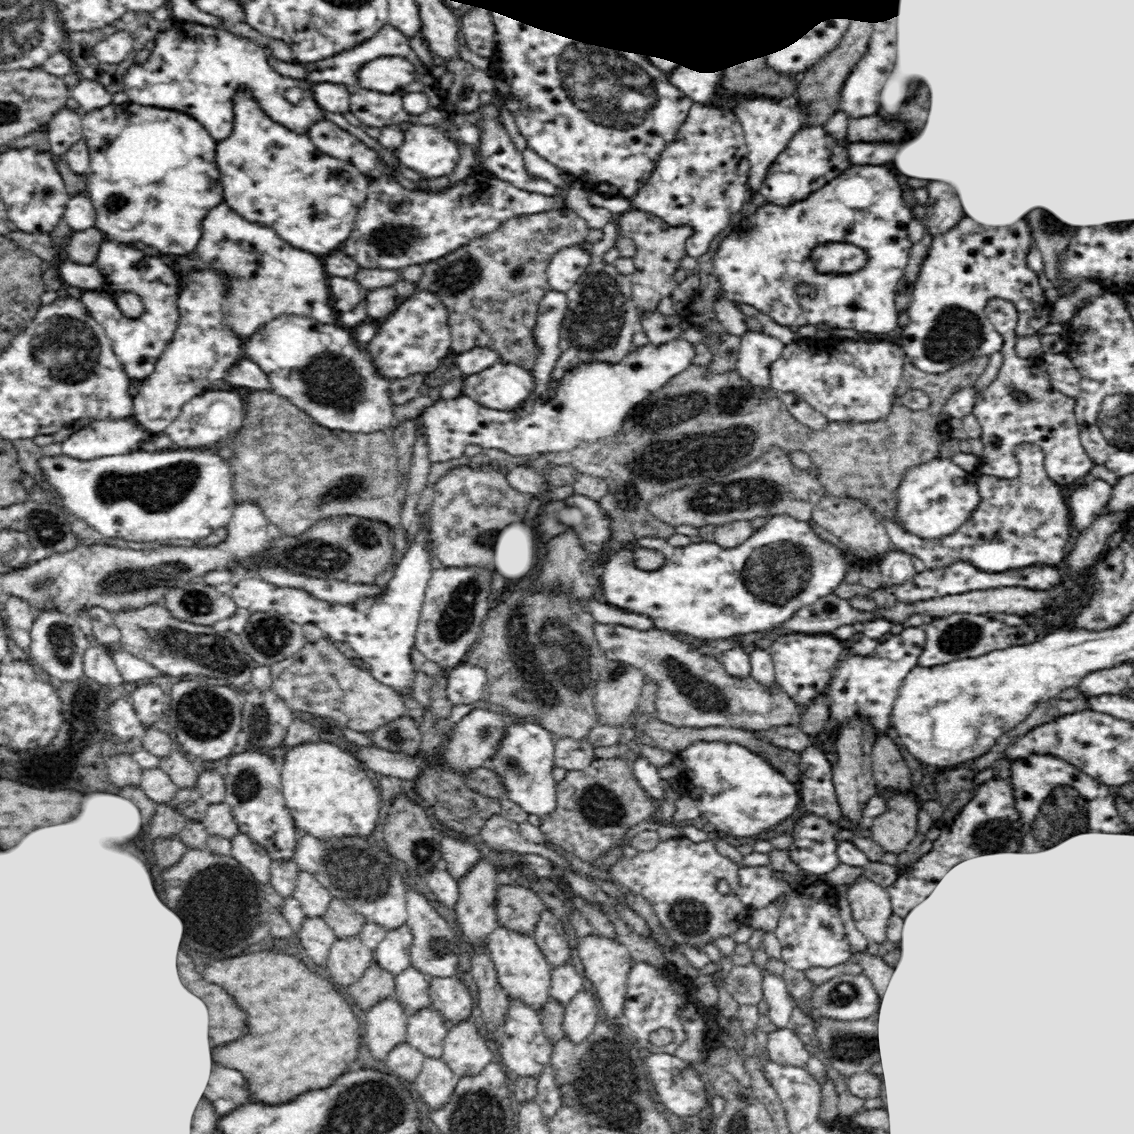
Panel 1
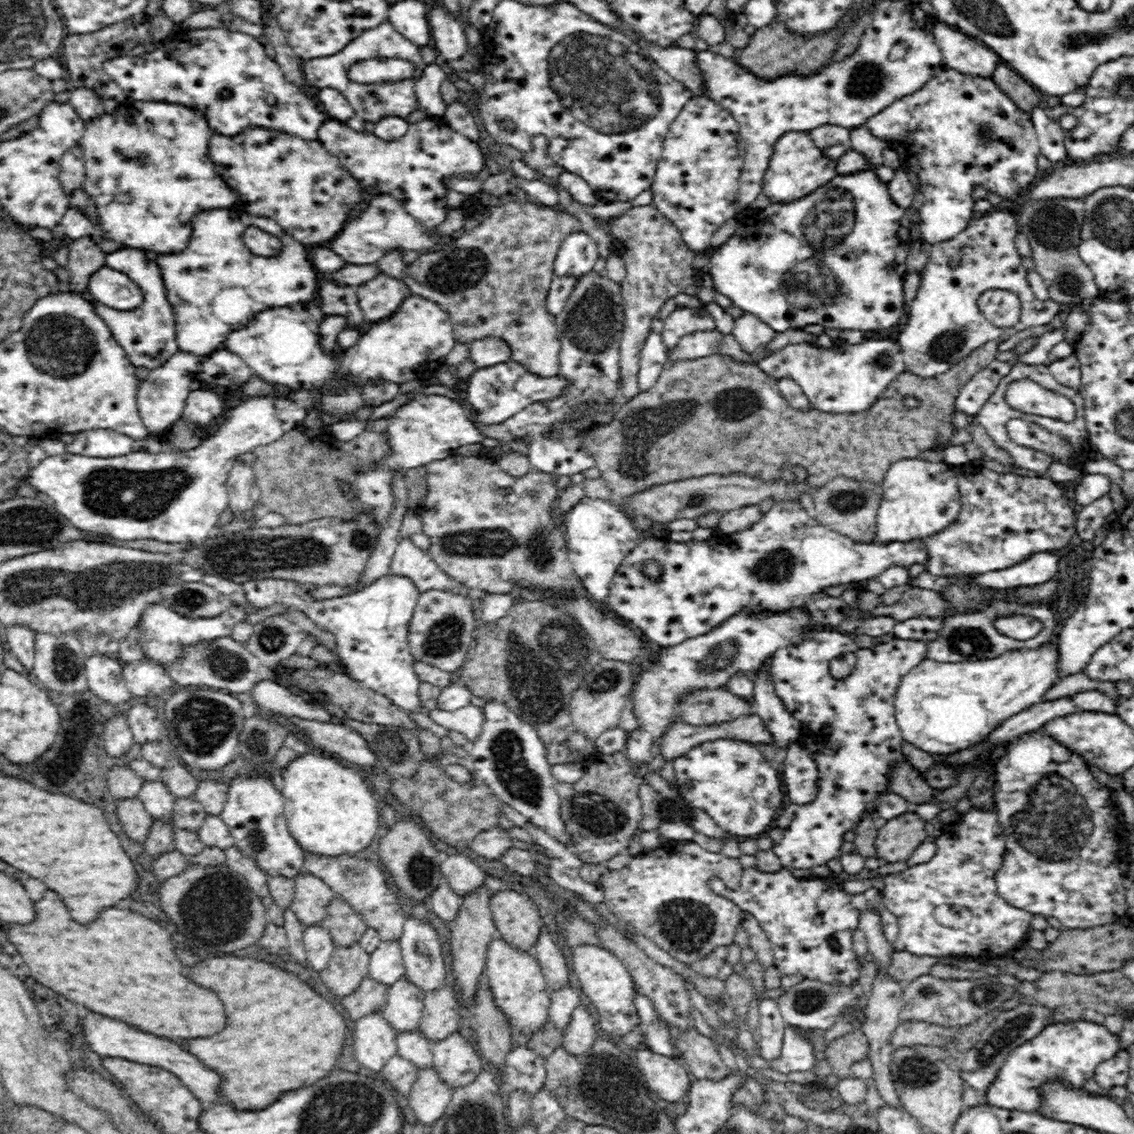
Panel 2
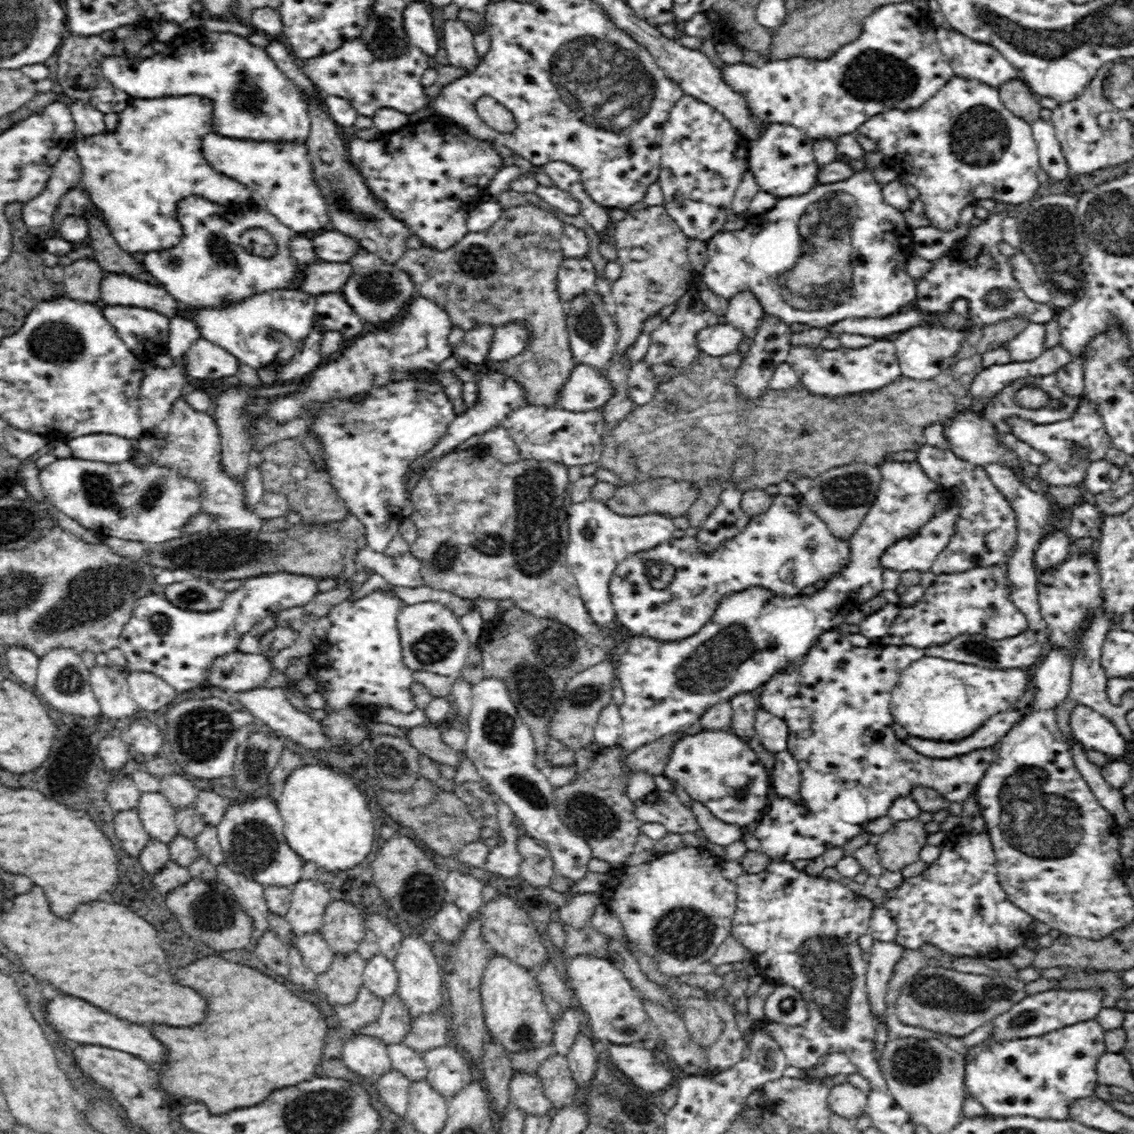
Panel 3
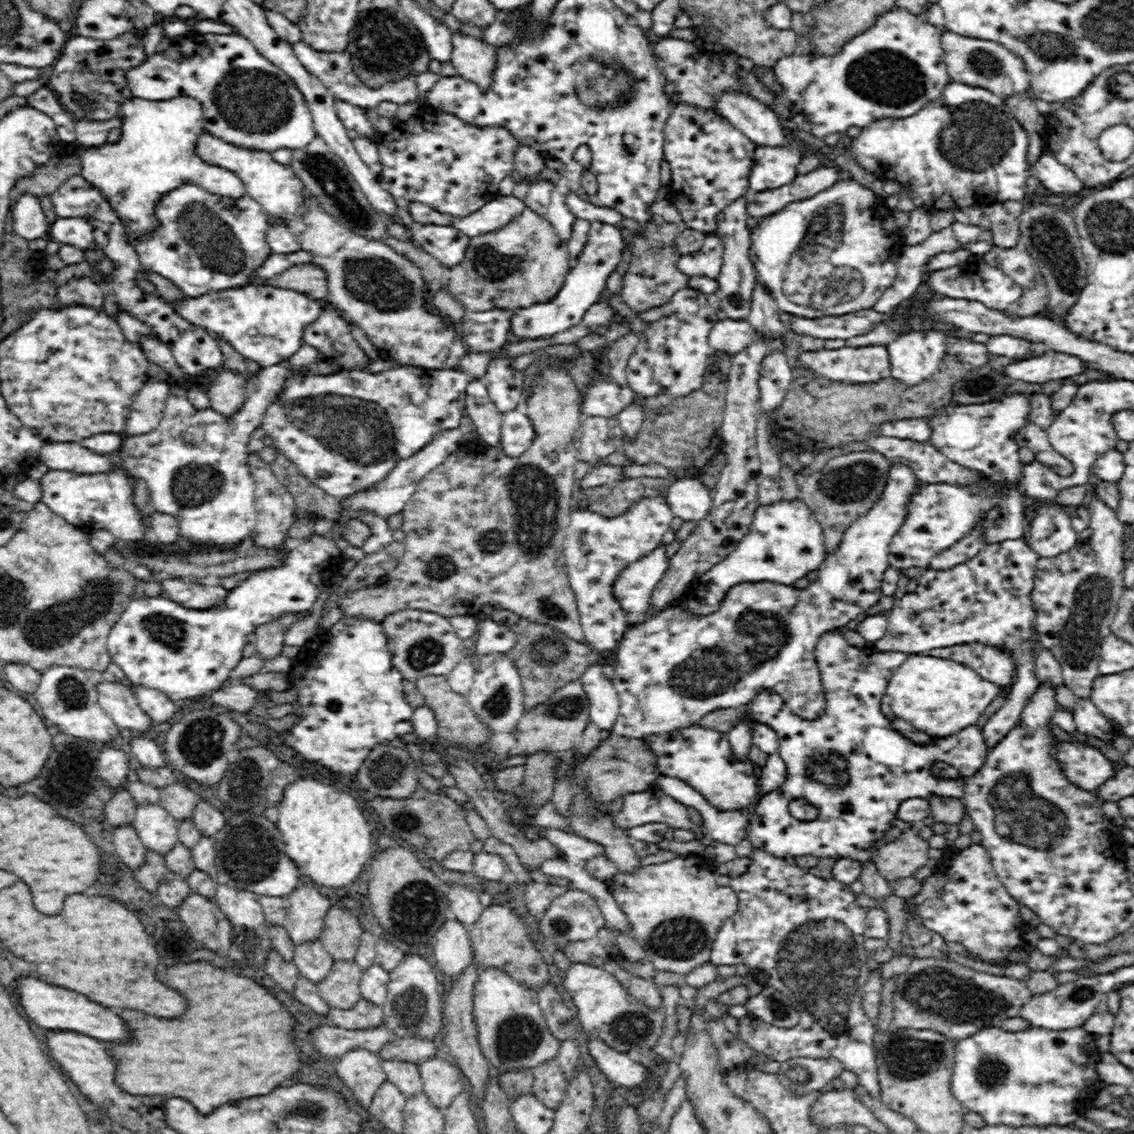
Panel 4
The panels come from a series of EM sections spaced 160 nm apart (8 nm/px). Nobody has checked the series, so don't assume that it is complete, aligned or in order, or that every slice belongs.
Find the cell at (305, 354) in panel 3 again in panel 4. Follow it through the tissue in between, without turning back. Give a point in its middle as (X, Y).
(196, 463)

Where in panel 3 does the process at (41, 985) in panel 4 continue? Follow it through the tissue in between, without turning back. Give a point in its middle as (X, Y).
(79, 1021)

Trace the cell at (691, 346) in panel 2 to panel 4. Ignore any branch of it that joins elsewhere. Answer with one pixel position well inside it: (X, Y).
(731, 337)

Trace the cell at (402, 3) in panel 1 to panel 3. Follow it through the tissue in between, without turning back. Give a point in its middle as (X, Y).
(418, 23)

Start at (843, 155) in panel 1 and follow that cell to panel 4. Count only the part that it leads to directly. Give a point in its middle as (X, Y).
(772, 168)

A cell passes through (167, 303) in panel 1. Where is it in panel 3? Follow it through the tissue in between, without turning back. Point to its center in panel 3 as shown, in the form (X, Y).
(147, 333)

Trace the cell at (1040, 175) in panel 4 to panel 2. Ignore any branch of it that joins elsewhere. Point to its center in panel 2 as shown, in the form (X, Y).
(1050, 134)

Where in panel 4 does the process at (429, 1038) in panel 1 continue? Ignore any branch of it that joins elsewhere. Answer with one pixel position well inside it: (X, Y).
(407, 1076)

